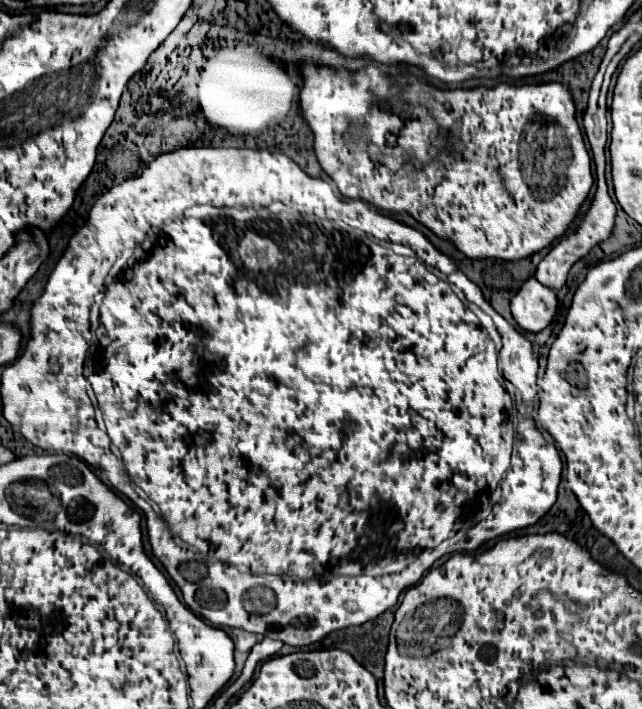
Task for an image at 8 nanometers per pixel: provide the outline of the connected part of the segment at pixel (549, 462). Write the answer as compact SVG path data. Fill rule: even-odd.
M189 146L189 148L179 148L179 150L175 150L175 152L157 156L157 158L143 170L143 176L141 176L141 178L131 178L131 180L125 180L123 184L113 186L111 190L107 190L107 192L93 204L93 208L91 208L91 212L89 212L87 224L85 224L83 228L79 228L79 232L69 240L69 246L67 246L63 258L57 262L55 270L53 270L51 276L49 276L49 282L47 282L47 286L45 286L43 296L33 304L33 308L31 308L31 322L33 322L33 330L31 330L31 340L29 340L27 346L25 346L25 352L19 356L19 360L15 360L11 366L5 368L3 378L1 378L3 416L5 416L13 426L17 426L17 428L21 430L21 434L23 434L31 444L39 446L39 448L45 452L65 453L83 458L89 466L93 466L101 476L107 478L107 482L111 484L113 490L125 494L127 498L133 496L133 502L135 502L135 505L142 510L143 515L147 518L147 530L149 530L149 542L151 542L153 554L157 556L157 560L165 566L165 570L171 574L171 578L173 578L173 580L177 582L177 586L181 588L185 604L187 604L197 616L201 616L203 620L207 620L207 622L211 622L211 624L215 624L215 626L231 626L231 628L241 628L241 630L247 630L247 632L257 632L257 634L263 634L263 636L273 638L273 640L279 638L283 644L289 644L289 646L309 646L309 644L321 640L323 636L327 636L327 634L333 632L333 630L341 630L341 628L347 628L347 626L359 626L359 624L363 624L363 622L367 622L367 620L373 620L375 616L379 616L379 614L385 612L387 608L391 608L391 606L397 602L401 590L405 590L405 588L409 588L409 586L415 586L415 584L421 580L421 576L433 566L433 562L439 560L441 556L451 554L451 552L457 552L457 550L471 552L471 550L475 550L479 544L483 544L485 540L491 540L491 538L509 534L509 532L513 532L513 530L531 526L531 524L535 524L535 522L555 504L555 500L557 500L557 486L559 486L559 480L561 480L561 466L563 466L563 464L561 464L561 458L559 458L557 448L555 448L551 442L547 442L547 440L539 434L539 430L535 428L535 422L533 422L533 404L535 404L535 396L537 396L537 390L535 390L535 388L537 388L537 382L535 382L535 380L537 380L537 368L539 368L539 366L537 366L537 358L535 358L535 354L533 354L531 342L529 342L517 328L513 328L503 316L499 316L499 314L489 306L489 302L483 298L481 290L479 290L463 272L459 272L457 266L455 266L455 262L453 262L451 258L447 258L445 254L441 254L421 232L417 232L417 230L413 230L413 228L409 228L409 226L405 226L405 224L401 224L401 222L391 220L388 215L384 215L374 208L369 208L369 206L367 206L365 202L361 202L361 200L349 200L349 202L342 200L339 196L336 196L335 192L331 190L331 186L329 186L325 180L307 176L307 174L305 174L291 158L287 158L285 154L269 152L269 150L249 150L249 148L241 148L241 150L239 150L239 148L213 148L213 146L203 148L203 146ZM373 240L391 240L391 242L405 244L405 246L409 246L409 248L419 256L419 260L417 260L417 258L407 258L407 256L397 256L391 248L385 248L385 246L381 246L381 244L377 244L377 242L373 242ZM301 252L317 252L319 258L317 258L317 260L301 260ZM427 266L445 272L447 278L449 278L449 282L455 284L457 288L461 288L463 294L467 294L467 300L471 300L473 304L477 304L481 310L485 310L485 312L493 318L493 322L495 322L495 326L497 326L497 330L499 330L499 334L501 334L501 338L503 338L503 348L501 348L498 355L499 368L497 368L497 350L495 350L495 344L491 342L489 334L485 332L485 328L481 326L481 322L477 320L477 316L455 296L455 292L451 290L451 286L449 286L447 282L443 282L441 278L437 278L433 272L429 272ZM103 288L105 288L105 298L103 298L103 304L101 304L99 328L97 328L97 332L95 332L97 344L89 350L89 356L87 356L92 337L91 326L89 326L89 324L91 324L89 308L91 308L91 304L93 304L93 296L95 296L97 292L101 292ZM83 362L85 362L85 376L87 376L89 384L93 386L93 392L95 392L97 402L99 402L99 410L103 412L103 420L105 420L105 426L107 426L107 433L106 431L99 430L97 420L95 420L95 408L93 408L93 404L91 404L87 392L85 392L87 380L85 380L85 376L83 376ZM511 397L515 402L517 410L519 410L519 426L517 426L515 444L513 444L513 434L515 434L515 430L513 430L513 424L511 424L511 418L509 418L509 408L513 406ZM111 442L121 450L123 463L116 456L113 456ZM511 446L513 446L513 452L515 452L515 464L513 464L513 466L509 468L509 472L505 474L505 480L503 480L503 484L501 484L501 500L495 502L495 514L489 514L489 508L491 508L489 496L491 496L491 492L497 488L497 484L501 482L503 472L505 472L507 466L509 466ZM133 482L159 506L161 514L157 514L149 503L146 503L145 500L135 494L133 488L129 488L129 483L133 487ZM173 514L179 514L179 536L181 536L181 540L185 540L187 544L191 544L191 546L195 546L195 548L199 550L199 560L197 560L197 554L193 554L193 552L187 550L187 548L181 548L181 546L175 542L173 534L169 532L169 524L165 524L165 520L167 520L167 522L169 522L169 520L175 520ZM469 522L477 522L477 524L475 524L473 528L469 528L467 532L457 534L457 532L459 532L465 524L469 524ZM237 564L249 566L251 572L265 572L265 574L275 574L275 576L271 576L271 578L267 580L267 578L263 578L263 576L245 574L245 572L239 572L239 570L235 568ZM361 564L363 564L363 572L367 572L367 574L373 574L373 568L383 568L385 564L395 564L395 566L399 566L399 570L397 570L397 572L385 572L385 574L373 574L373 576L355 576L355 574L361 572Z

